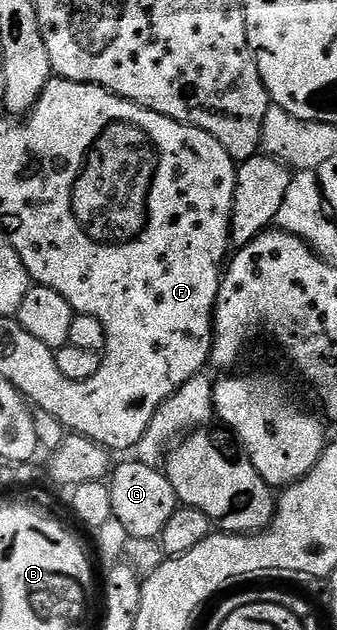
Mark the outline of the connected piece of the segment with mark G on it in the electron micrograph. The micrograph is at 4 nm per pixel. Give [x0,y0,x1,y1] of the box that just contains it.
[107,461,179,539]

